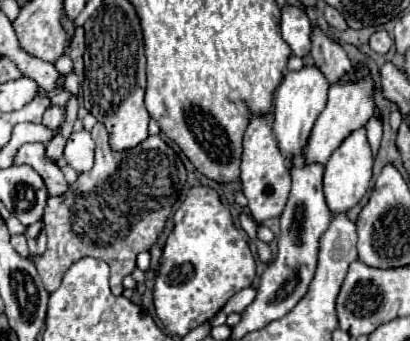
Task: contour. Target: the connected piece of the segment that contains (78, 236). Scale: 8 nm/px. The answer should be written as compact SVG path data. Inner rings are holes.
M96 122L96 126L90 130L92 138L96 140L96 162L90 172L84 172L78 176L74 184L70 184L68 192L58 198L48 198L46 210L44 210L44 224L48 234L46 252L38 258L32 256L32 262L38 268L38 274L42 276L44 288L48 292L54 292L68 268L78 262L84 256L100 258L110 266L110 288L115 296L122 294L122 278L132 274L136 268L136 256L144 250L150 250L152 244L158 240L158 236L164 230L164 224L172 212L172 206L178 198L178 188L186 182L186 168L182 160L176 156L176 152L160 138L160 136L148 136L144 142L134 146L132 150L112 150L108 144L108 132L102 122Z

